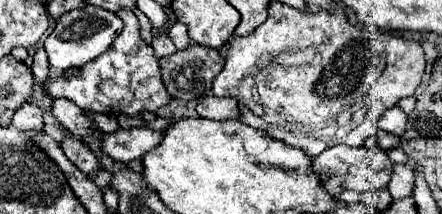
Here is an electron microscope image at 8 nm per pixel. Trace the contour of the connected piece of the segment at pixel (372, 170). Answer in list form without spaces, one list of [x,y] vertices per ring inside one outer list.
[[[334,145],[326,151],[322,151],[318,157],[314,157],[312,163],[312,171],[316,173],[316,177],[320,179],[322,187],[332,195],[338,197],[344,191],[358,191],[358,193],[366,193],[366,191],[374,191],[374,189],[384,189],[390,181],[390,171],[392,161],[388,159],[386,151],[374,147],[346,147],[346,145]]]

